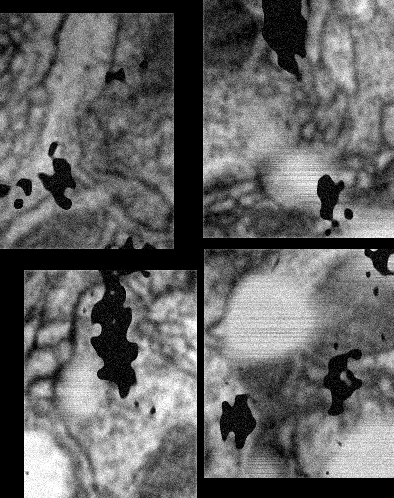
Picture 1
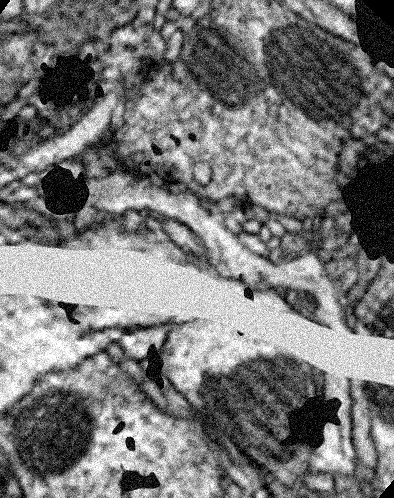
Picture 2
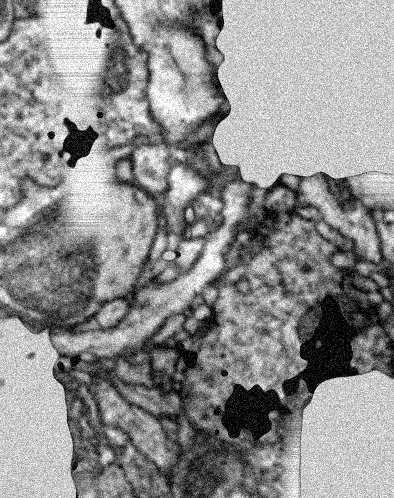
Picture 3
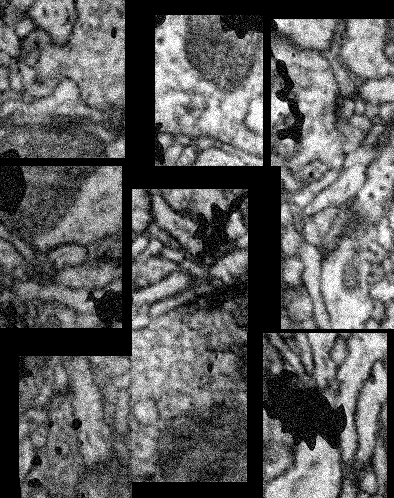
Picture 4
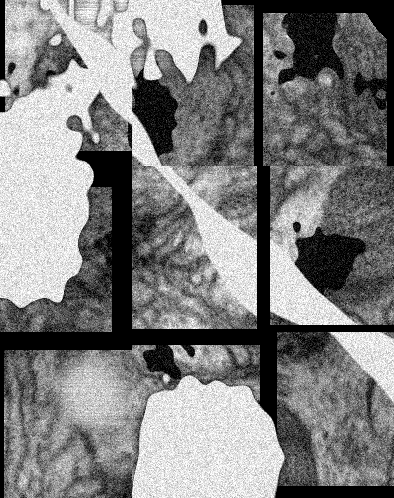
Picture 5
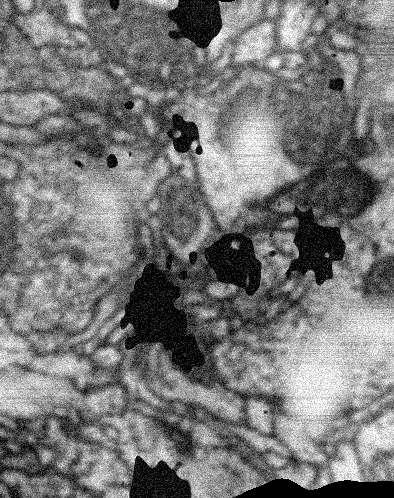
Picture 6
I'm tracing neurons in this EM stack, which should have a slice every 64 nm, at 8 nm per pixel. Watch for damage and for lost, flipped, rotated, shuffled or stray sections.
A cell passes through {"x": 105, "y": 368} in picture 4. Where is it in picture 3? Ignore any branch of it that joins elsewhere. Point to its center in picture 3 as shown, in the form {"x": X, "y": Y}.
{"x": 134, "y": 370}

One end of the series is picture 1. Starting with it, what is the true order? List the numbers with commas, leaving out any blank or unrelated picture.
1, 6, 5, 4, 3, 2

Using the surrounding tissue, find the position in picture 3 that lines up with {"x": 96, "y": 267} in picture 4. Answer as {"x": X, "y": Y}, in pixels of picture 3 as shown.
{"x": 146, "y": 311}

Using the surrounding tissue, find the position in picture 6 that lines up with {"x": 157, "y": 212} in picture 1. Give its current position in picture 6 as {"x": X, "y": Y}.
{"x": 136, "y": 266}

